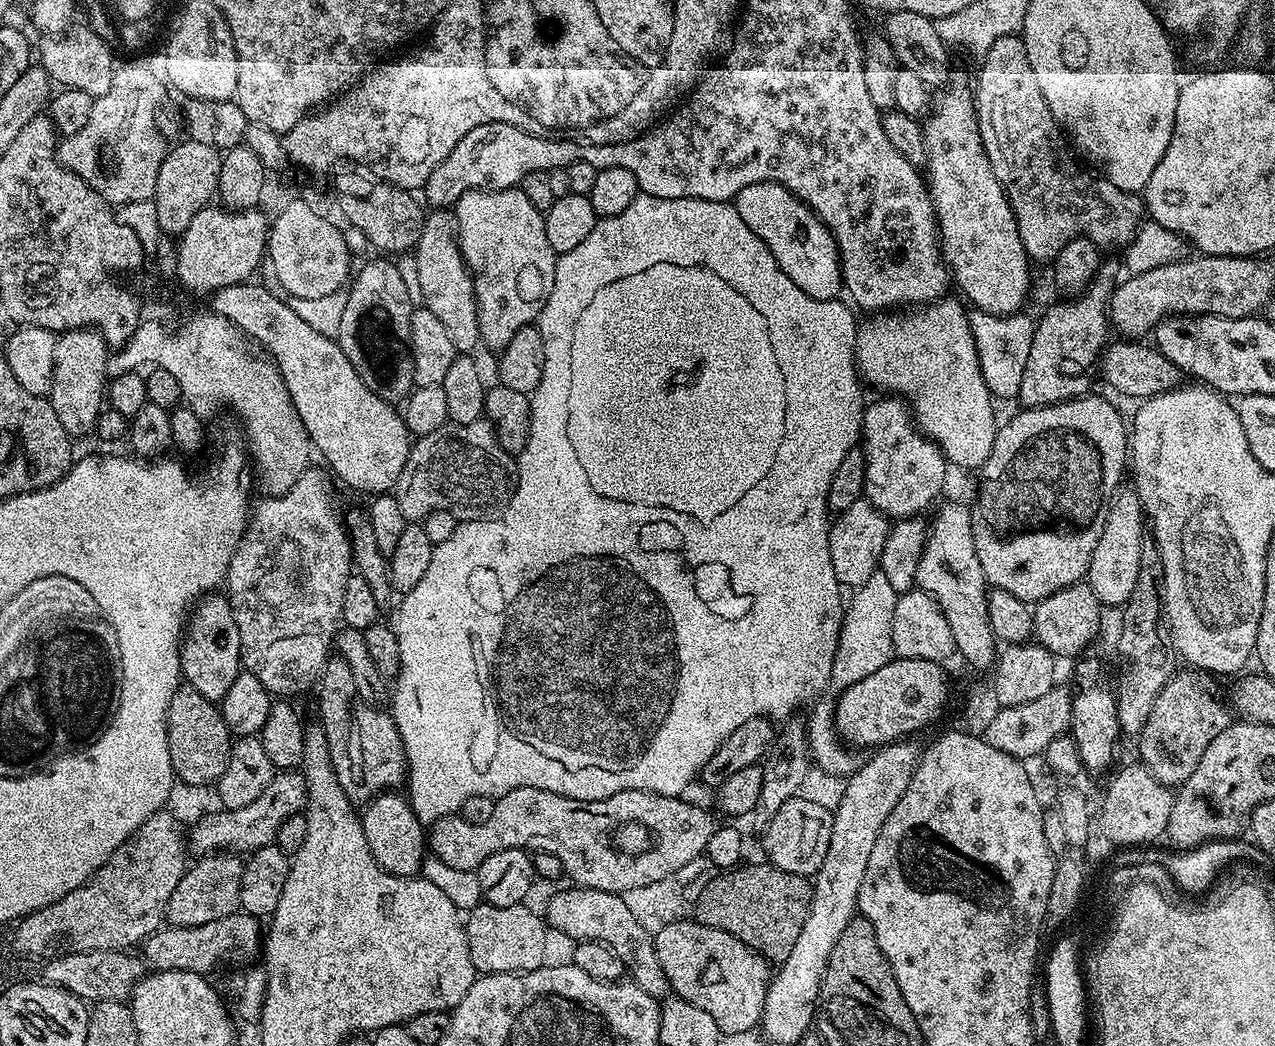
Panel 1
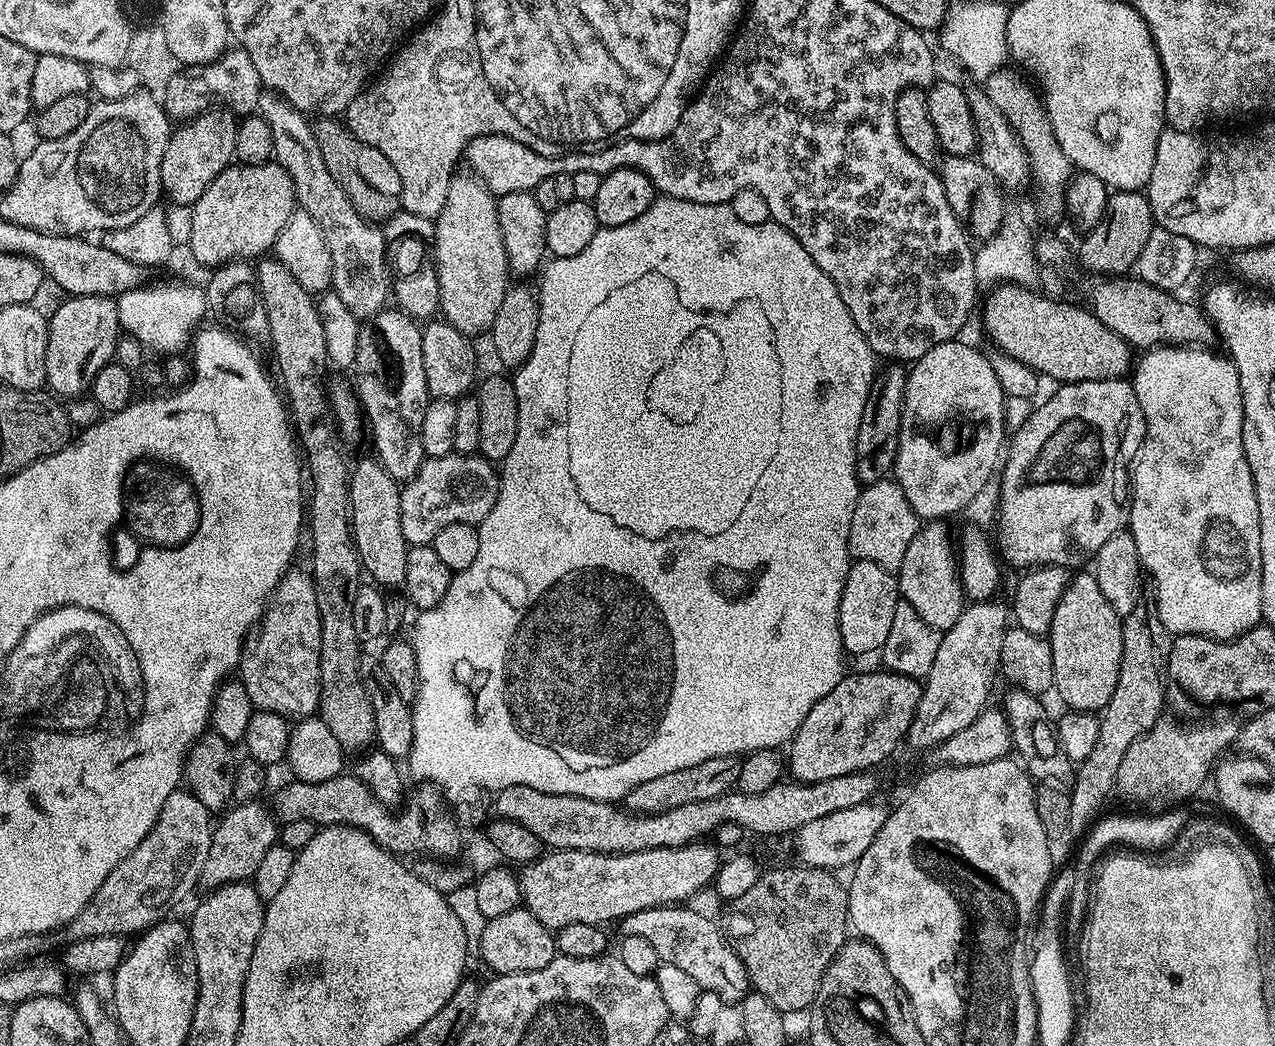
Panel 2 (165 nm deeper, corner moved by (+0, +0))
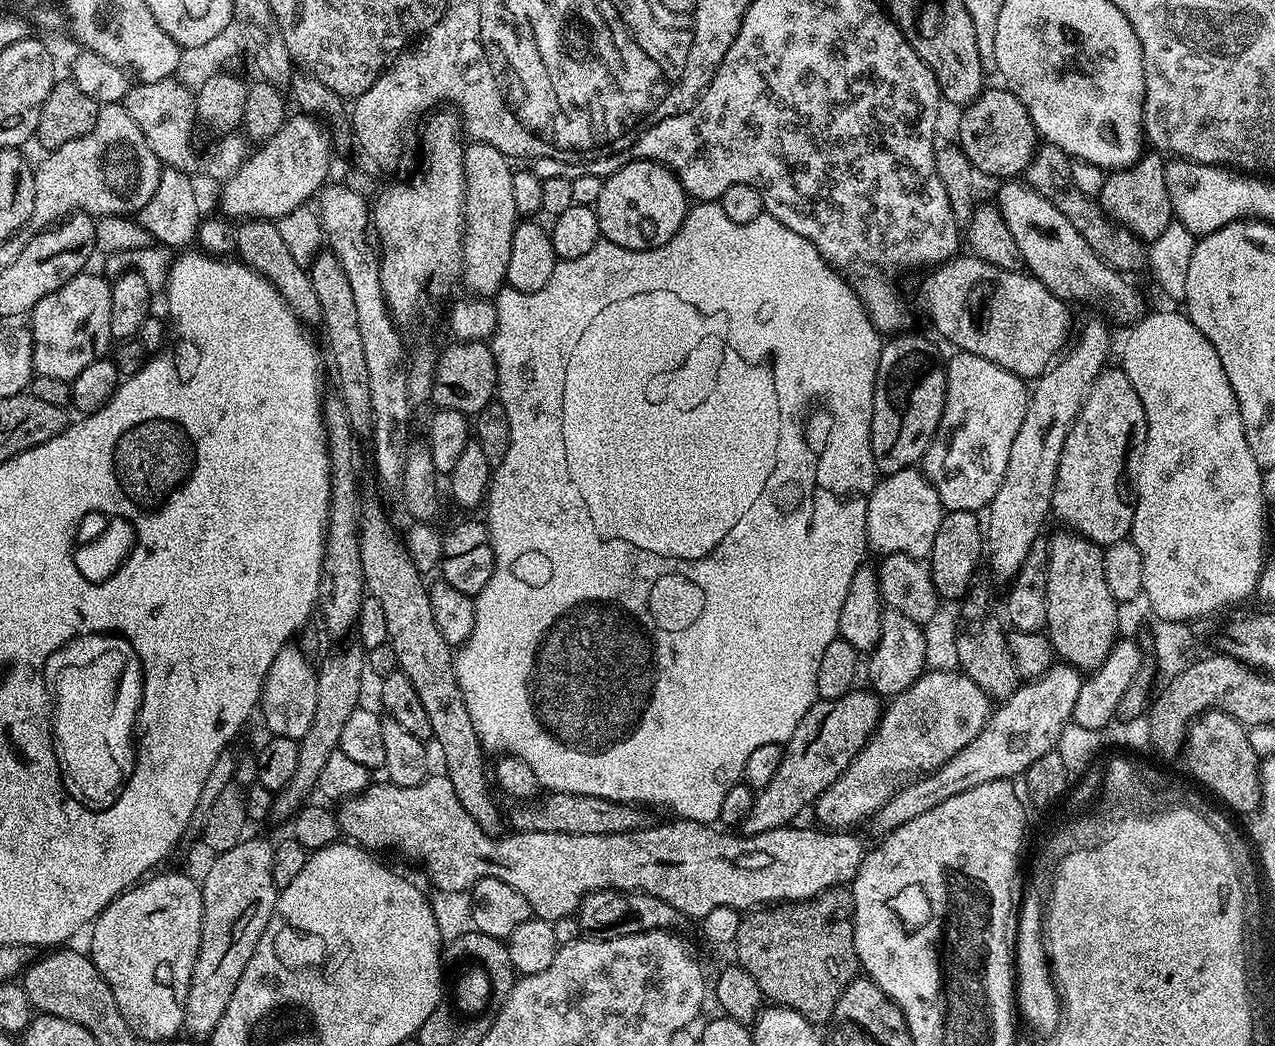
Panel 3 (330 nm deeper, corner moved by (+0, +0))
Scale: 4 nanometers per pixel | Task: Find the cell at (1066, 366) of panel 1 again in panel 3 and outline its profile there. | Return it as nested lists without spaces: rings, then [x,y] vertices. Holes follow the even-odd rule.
[[[1160,154],[1148,155],[1141,155],[1139,160],[1125,168],[1109,171],[1104,177],[1098,197],[1100,207],[1110,219],[1119,227],[1130,229],[1145,242],[1156,240],[1174,220],[1170,194],[1166,190],[1165,157]]]

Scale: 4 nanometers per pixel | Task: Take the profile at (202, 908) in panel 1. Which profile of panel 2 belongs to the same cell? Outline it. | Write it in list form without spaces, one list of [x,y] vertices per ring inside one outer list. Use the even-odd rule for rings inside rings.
[[[259,799],[237,803],[221,815],[219,824],[213,827],[210,847],[201,868],[199,885],[206,890],[225,883],[241,883],[251,879],[263,855],[279,837],[279,827],[273,813]]]

